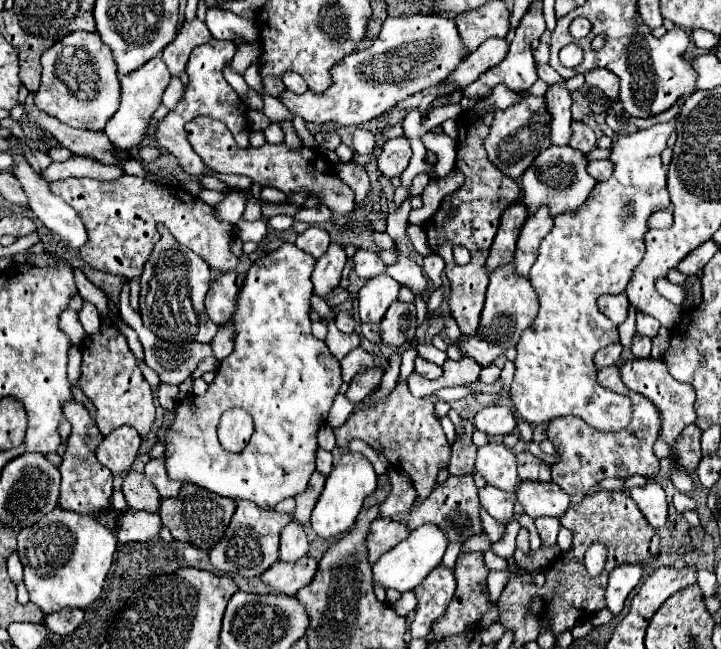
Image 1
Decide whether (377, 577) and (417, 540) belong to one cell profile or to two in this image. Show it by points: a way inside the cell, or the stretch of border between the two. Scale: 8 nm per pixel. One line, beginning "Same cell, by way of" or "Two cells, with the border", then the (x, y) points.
Same cell, by way of (411, 554)

